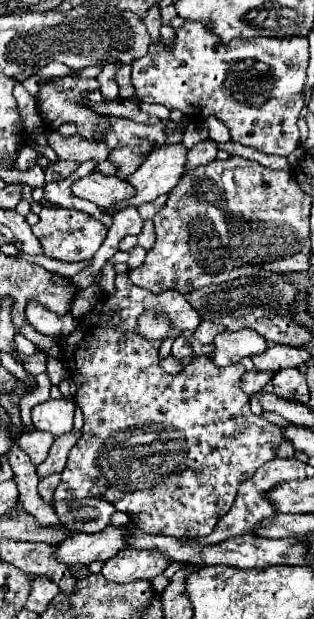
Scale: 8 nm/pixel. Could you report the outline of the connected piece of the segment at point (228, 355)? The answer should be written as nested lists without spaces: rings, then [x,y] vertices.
[[[224,330],[220,334],[216,334],[214,338],[214,354],[212,354],[212,362],[216,366],[230,366],[240,362],[242,358],[250,358],[256,350],[256,354],[264,354],[264,350],[268,348],[266,340],[256,334],[256,330],[238,330],[238,332],[230,332]]]

